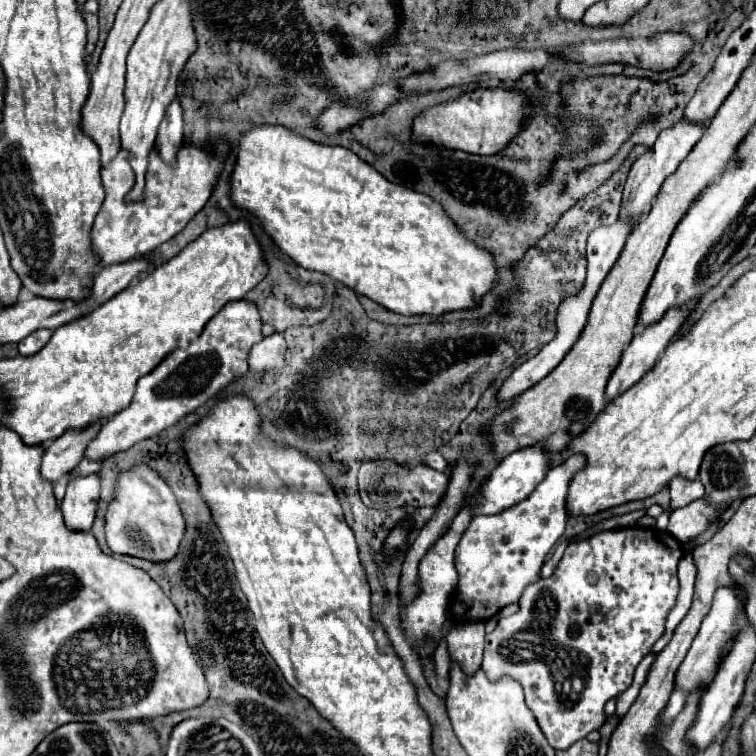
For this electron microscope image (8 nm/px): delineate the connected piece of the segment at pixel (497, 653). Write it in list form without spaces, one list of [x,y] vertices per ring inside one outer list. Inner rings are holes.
[[[632,526],[600,532],[588,540],[574,542],[566,548],[550,578],[526,586],[518,600],[520,610],[510,618],[502,618],[494,632],[486,634],[482,662],[486,678],[494,682],[510,676],[520,682],[526,706],[532,710],[554,750],[566,750],[576,740],[598,730],[606,720],[604,704],[630,688],[638,662],[664,634],[666,616],[676,604],[676,568],[682,556],[682,544],[672,534],[658,528]]]

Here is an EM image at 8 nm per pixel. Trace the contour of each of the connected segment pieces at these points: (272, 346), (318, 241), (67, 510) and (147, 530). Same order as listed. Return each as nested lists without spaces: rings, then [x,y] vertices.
[[[274,332],[266,336],[262,342],[254,344],[248,356],[248,364],[252,370],[274,370],[284,362],[284,336]]]
[[[260,126],[260,128],[252,128],[242,140],[240,140],[240,154],[234,166],[234,174],[232,174],[232,200],[234,204],[246,208],[248,212],[256,214],[264,226],[264,230],[274,238],[274,242],[290,256],[294,258],[294,262],[298,262],[302,268],[306,270],[318,270],[324,272],[328,276],[332,276],[334,280],[342,282],[344,286],[352,288],[354,292],[374,300],[376,304],[384,306],[390,312],[396,314],[404,314],[404,316],[422,316],[422,314],[432,314],[432,316],[442,316],[446,312],[458,312],[458,310],[468,310],[474,308],[482,302],[484,294],[488,294],[492,290],[492,286],[498,282],[498,270],[496,270],[496,262],[490,256],[490,252],[482,246],[478,246],[476,242],[472,242],[470,238],[466,238],[466,234],[460,230],[460,226],[446,214],[446,210],[434,202],[430,196],[414,192],[410,188],[404,188],[400,184],[392,184],[388,182],[380,172],[376,172],[370,164],[366,164],[364,160],[360,160],[354,152],[350,152],[348,148],[342,146],[326,146],[326,144],[316,144],[308,138],[296,136],[292,130],[286,130],[282,126]]]
[[[98,474],[76,478],[68,484],[66,496],[62,502],[62,516],[68,530],[88,532],[92,528],[98,494],[100,494]]]
[[[134,466],[116,480],[112,500],[106,512],[106,544],[112,554],[126,554],[150,562],[168,562],[176,558],[186,532],[186,522],[172,490],[150,466]]]

